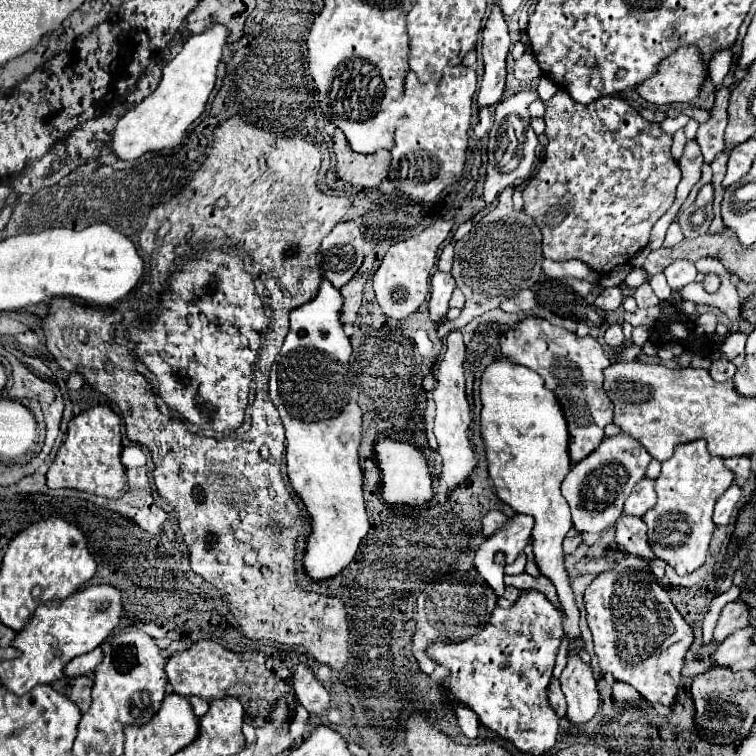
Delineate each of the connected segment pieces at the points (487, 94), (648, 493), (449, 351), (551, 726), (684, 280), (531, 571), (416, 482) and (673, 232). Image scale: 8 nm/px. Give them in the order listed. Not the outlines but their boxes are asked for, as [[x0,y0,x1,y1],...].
[[478,3,510,105],[624,477,656,517],[434,331,476,501],[430,589,564,755],[664,261,696,289],[523,542,541,577],[376,439,432,507],[664,221,684,245]]

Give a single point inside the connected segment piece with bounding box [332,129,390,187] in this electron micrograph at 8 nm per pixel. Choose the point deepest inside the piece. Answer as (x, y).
(365, 170)

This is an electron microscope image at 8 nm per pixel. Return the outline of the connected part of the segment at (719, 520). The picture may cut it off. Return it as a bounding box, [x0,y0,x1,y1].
[714,485,742,525]

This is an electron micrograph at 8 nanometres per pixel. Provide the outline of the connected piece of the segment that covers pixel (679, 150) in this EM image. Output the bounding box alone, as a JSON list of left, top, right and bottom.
[672,129,686,161]

